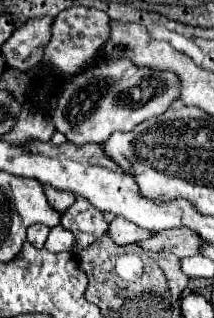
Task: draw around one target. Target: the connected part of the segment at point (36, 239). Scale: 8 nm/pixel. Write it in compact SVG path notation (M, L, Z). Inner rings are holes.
M31 225L31 227L27 229L27 241L29 241L33 247L37 247L37 249L41 249L41 247L45 245L47 235L49 235L49 229L41 229L41 225Z

